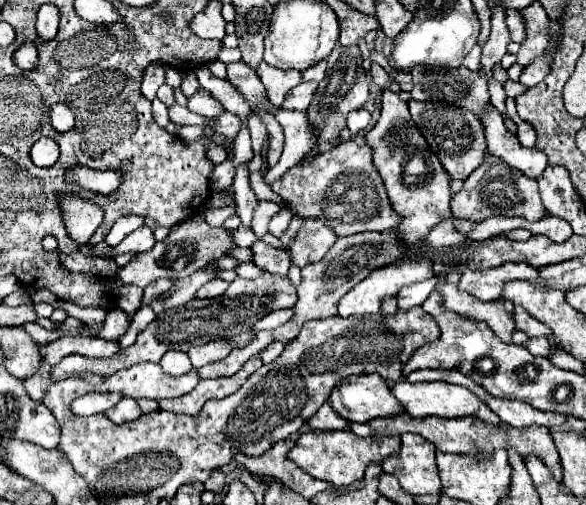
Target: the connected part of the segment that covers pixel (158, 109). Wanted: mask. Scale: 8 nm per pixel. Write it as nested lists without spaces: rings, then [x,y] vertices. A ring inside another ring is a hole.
[[[158,98],[152,100],[152,114],[154,114],[154,120],[156,120],[162,128],[166,128],[166,126],[170,124],[170,118],[168,118],[168,106],[162,104]]]

